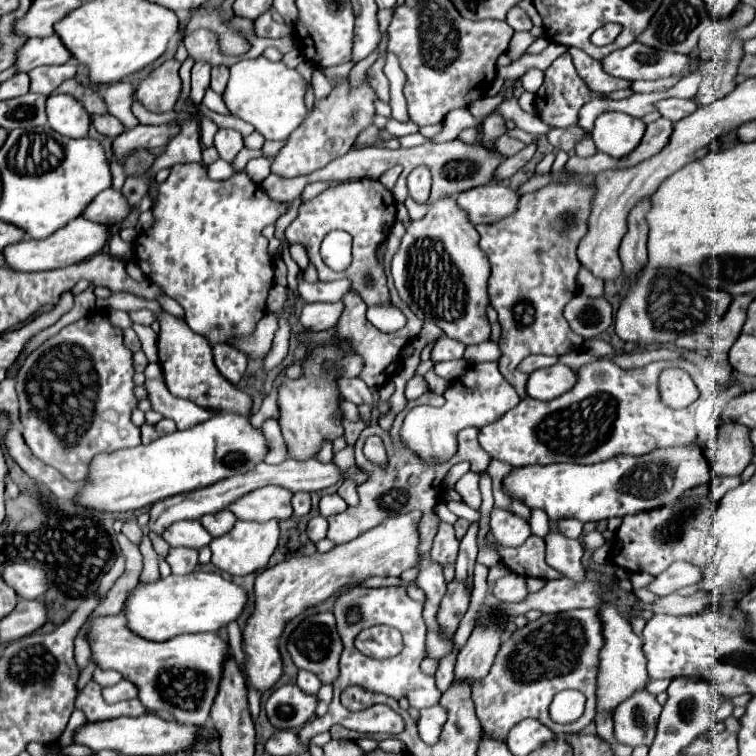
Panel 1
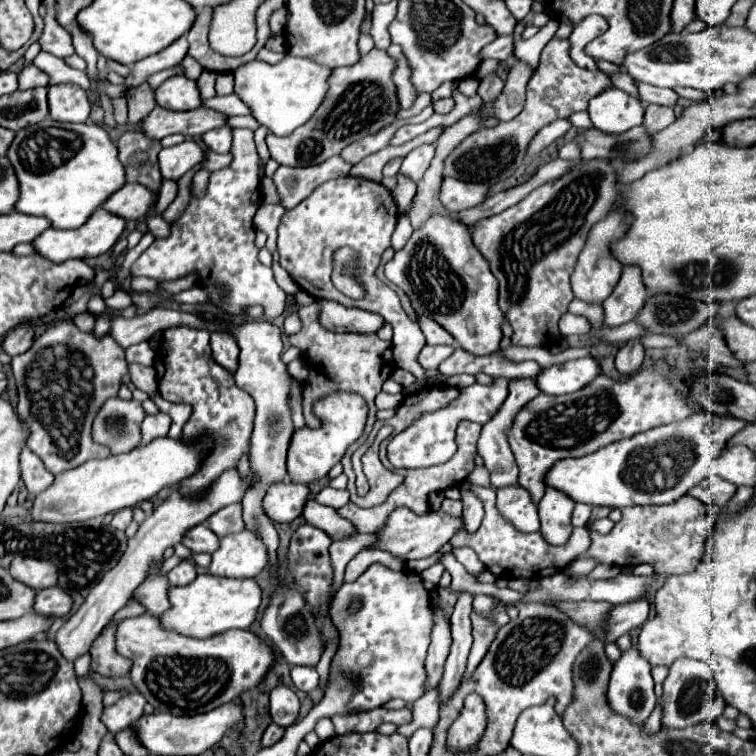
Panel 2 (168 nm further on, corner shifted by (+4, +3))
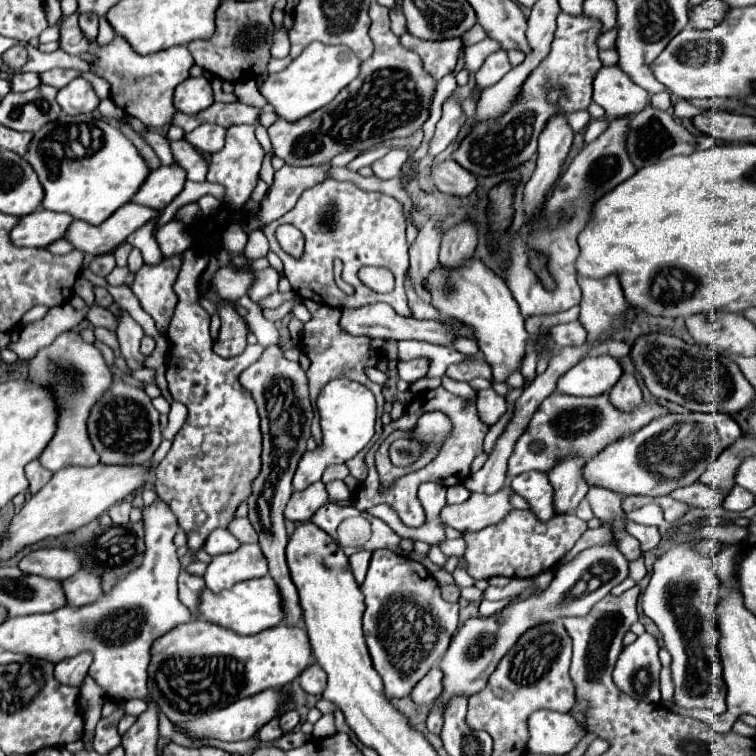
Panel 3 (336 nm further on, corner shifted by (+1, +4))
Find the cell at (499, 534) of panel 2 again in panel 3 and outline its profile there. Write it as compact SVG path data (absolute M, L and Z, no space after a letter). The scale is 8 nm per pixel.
M512 509L500 523L464 535L464 559L468 561L468 573L474 579L488 579L494 575L536 577L552 569L574 547L586 529L586 521L576 515L554 515L548 523L538 523L530 511Z

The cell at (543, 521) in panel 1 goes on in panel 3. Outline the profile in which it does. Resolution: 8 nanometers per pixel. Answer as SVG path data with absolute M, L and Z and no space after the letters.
M552 393L540 403L526 431L516 441L514 451L508 459L508 475L520 475L526 471L550 473L566 457L590 459L592 455L600 453L606 445L638 431L640 427L648 425L652 419L664 415L668 415L668 411L653 402L642 403L632 411L624 413L618 407L614 407L608 395L604 393L598 397L572 397L572 395Z

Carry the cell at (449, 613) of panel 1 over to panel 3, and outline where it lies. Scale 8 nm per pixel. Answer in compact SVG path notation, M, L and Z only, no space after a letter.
M434 665L428 675L424 679L420 679L420 683L416 683L416 687L412 689L412 701L414 703L424 703L424 705L430 705L442 691L442 679L444 679L444 673L440 671L438 665Z

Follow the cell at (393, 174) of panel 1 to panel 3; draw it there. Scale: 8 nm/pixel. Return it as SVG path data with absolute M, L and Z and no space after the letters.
M394 149L388 155L384 155L382 159L378 159L372 165L372 169L374 169L376 177L392 179L392 177L400 175L400 169L406 165L406 161L408 161L408 151L406 149Z

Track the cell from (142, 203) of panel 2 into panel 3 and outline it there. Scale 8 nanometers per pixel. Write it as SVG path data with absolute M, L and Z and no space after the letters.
M178 165L160 167L146 177L142 187L132 197L132 203L162 211L182 191L184 181L186 181L186 175L182 167Z

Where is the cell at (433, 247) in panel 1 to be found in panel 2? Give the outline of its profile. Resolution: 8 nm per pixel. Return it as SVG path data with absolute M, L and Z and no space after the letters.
M447 214L433 216L431 220L427 220L427 224L423 228L413 232L413 236L403 246L403 250L399 250L395 254L395 258L385 266L385 274L389 280L393 280L395 284L399 284L405 290L405 294L411 298L415 312L425 314L425 316L433 318L435 322L439 322L447 332L453 334L457 344L461 348L465 348L467 352L471 352L475 356L487 356L487 354L493 354L499 350L499 344L503 338L501 326L505 322L505 314L501 312L501 308L497 304L499 284L497 284L497 278L489 272L487 260L473 246L471 232L467 226L455 222Z

